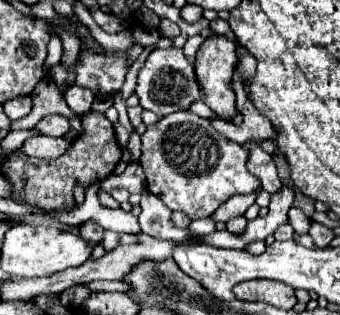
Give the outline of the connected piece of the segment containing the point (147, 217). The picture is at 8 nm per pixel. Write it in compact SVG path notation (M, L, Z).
M141 193L139 205L141 205L141 213L138 216L138 223L141 232L151 235L151 237L181 241L181 243L189 241L189 239L203 239L203 235L175 227L171 221L171 209L165 207L155 195Z

